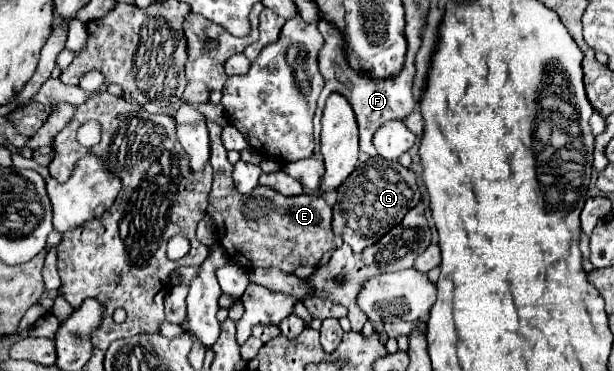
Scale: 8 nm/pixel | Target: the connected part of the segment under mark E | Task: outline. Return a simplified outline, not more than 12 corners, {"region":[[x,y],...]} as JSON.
{"region":[[207,120],[207,214],[231,262],[291,274],[333,248],[321,196],[243,196]]}

